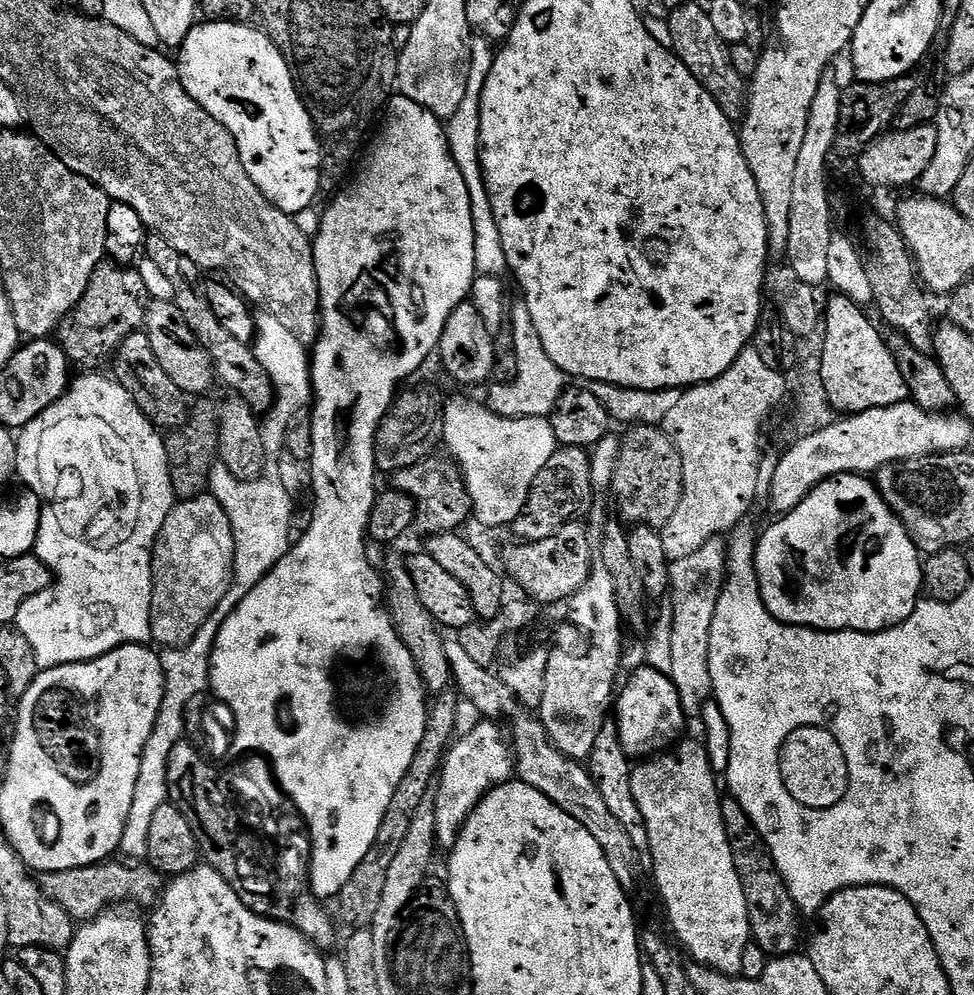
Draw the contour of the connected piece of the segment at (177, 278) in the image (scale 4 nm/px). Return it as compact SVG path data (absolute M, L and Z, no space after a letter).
M155 234L147 237L146 256L163 270L167 280L171 282L174 289L172 303L178 306L178 310L182 310L182 318L186 318L190 330L194 330L194 338L198 338L206 354L210 354L212 368L216 371L216 380L224 383L231 395L242 397L250 406L250 410L257 414L271 412L272 405L276 402L276 388L272 385L270 374L262 370L262 362L258 362L253 345L238 342L218 322L218 317L214 315L214 309L206 298L205 273L197 264L190 262L186 254L174 250L174 246L166 242L166 238Z

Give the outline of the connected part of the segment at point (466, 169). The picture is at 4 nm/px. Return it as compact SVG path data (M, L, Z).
M483 38L473 39L472 65L466 86L466 98L462 98L462 106L446 122L448 149L452 152L458 170L462 170L462 178L466 178L466 190L470 190L470 206L474 222L474 254L478 258L484 256L503 257L502 238L498 234L498 226L494 222L494 210L490 206L488 191L484 185L484 171L480 169L480 95L486 86L486 78L492 69L494 48Z

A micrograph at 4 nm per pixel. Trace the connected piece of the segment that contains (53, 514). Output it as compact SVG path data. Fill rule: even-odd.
M92 374L87 378L80 378L84 380L73 379L64 397L58 402L54 402L50 407L47 408L43 414L38 418L34 418L34 422L30 422L26 427L19 429L18 439L16 441L16 476L19 479L24 479L29 489L35 492L40 498L40 533L36 539L36 546L34 554L41 560L41 562L51 570L54 583L52 587L42 590L38 594L34 594L34 598L26 598L26 602L22 602L22 606L18 610L16 619L14 621L14 627L18 629L22 634L26 634L26 642L30 642L30 647L34 650L34 658L36 659L37 669L43 670L46 668L57 668L63 664L81 664L83 660L96 660L102 654L106 654L110 650L115 648L121 648L123 644L143 644L147 645L152 640L152 631L150 630L150 610L152 609L152 598L153 598L153 574L152 574L152 552L153 547L156 545L156 539L158 534L162 530L162 522L166 522L166 514L170 514L173 504L177 503L178 497L176 491L172 489L172 479L170 478L170 466L168 465L168 459L166 458L166 446L162 439L161 433L158 431L155 424L151 424L146 418L146 414L142 414L142 410L134 402L134 398L129 394L126 389L118 383L115 378L108 378L103 380L103 375Z

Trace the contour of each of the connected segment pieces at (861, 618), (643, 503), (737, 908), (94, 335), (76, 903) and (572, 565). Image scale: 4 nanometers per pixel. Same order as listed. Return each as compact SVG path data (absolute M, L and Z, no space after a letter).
M849 474L831 476L829 480L817 484L802 502L798 502L798 506L794 506L794 510L783 513L764 533L759 533L756 542L756 577L760 583L760 593L766 610L774 619L784 624L794 624L797 628L816 628L820 632L885 632L887 628L906 622L906 618L914 614L922 599L924 566L920 549L912 541L899 518L890 510L890 506L886 506L875 483L867 475Z
M638 424L625 432L628 433L623 433L620 441L620 453L610 489L611 495L616 495L619 519L628 526L663 530L678 511L678 502L682 502L682 458L663 427Z
M681 739L675 746L637 763L632 770L630 786L634 790L634 802L638 802L638 810L642 810L646 822L652 872L656 875L656 888L664 899L668 920L672 923L671 935L689 957L693 956L691 959L695 963L735 976L742 970L742 954L752 934L748 903L734 862L732 841L726 834L720 813L722 795L716 789L717 773L712 771L707 747L699 739L688 739Z
M102 262L86 286L86 294L66 314L58 329L58 343L69 365L80 364L81 373L92 374L113 363L122 342L141 331L148 313L150 297L139 267Z
M101 862L85 868L45 872L39 877L40 889L62 906L66 914L77 922L94 920L109 911L111 904L141 904L151 909L159 901L166 883L165 877L151 866L133 866L131 863Z
M580 522L565 524L541 540L516 542L513 545L513 548L508 546L503 549L503 571L540 606L571 600L592 569L594 550L588 538L588 529Z

